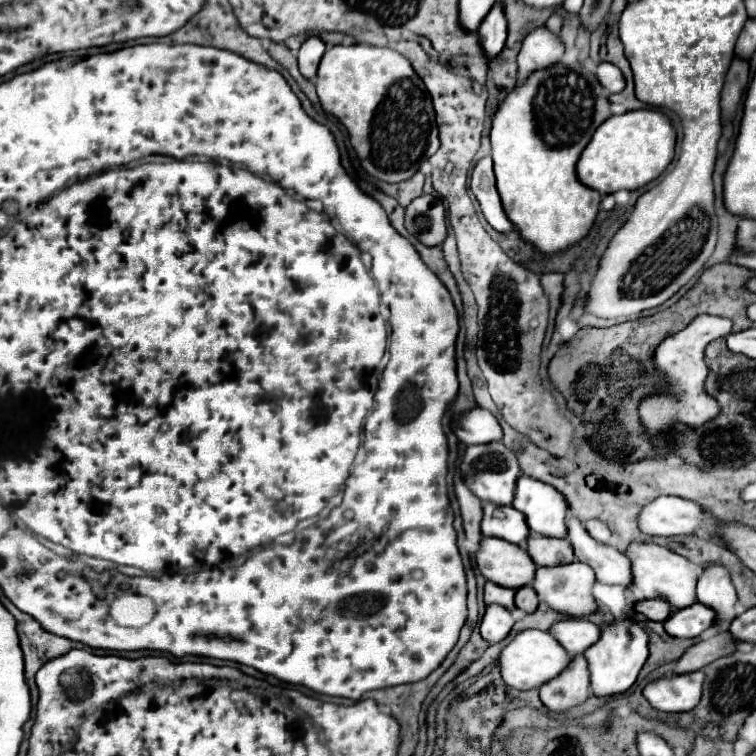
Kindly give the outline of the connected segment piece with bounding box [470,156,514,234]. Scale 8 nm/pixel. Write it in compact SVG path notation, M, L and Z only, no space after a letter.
M490 156L482 158L474 166L472 180L470 180L470 190L474 192L486 222L496 232L508 234L508 232L514 230L512 222L506 218L504 208L500 204L500 196L498 196L498 190L496 190L496 178L494 178L494 172L492 172L492 158Z

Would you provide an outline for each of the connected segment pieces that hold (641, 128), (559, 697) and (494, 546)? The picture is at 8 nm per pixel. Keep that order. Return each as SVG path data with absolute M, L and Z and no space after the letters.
M632 110L620 116L610 116L584 148L576 166L578 180L600 194L638 190L666 170L674 158L674 144L674 126L670 118L658 110Z
M574 654L570 664L546 684L540 686L540 700L548 710L564 712L590 696L590 672L584 654Z
M494 536L482 538L476 564L486 580L514 590L526 586L534 578L536 568L526 548Z

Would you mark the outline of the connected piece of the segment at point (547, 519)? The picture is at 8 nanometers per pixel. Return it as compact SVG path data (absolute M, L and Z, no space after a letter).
M520 476L512 506L526 516L530 532L540 536L566 536L566 498L548 484Z

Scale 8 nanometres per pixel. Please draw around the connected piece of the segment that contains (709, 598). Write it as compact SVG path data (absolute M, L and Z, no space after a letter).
M708 562L704 566L696 584L696 596L698 596L698 602L714 608L716 626L732 622L736 590L732 586L730 572L722 564Z

